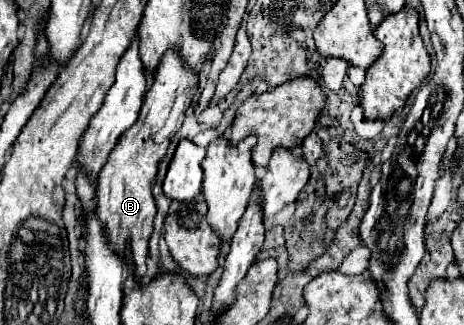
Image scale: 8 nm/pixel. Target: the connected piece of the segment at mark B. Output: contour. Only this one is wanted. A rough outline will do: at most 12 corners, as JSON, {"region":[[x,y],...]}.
{"region":[[176,49],[98,175],[98,217],[146,273],[152,185],[198,89]]}

